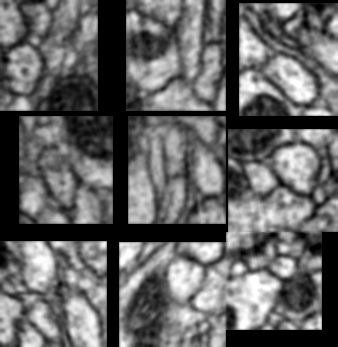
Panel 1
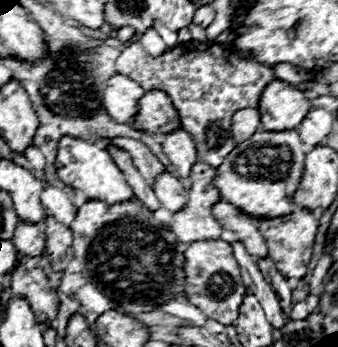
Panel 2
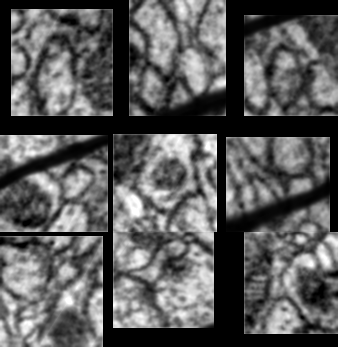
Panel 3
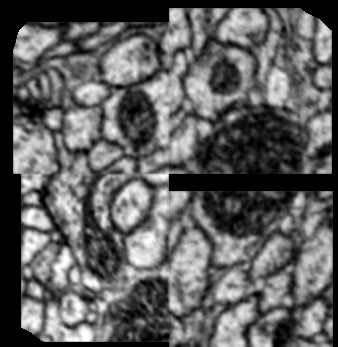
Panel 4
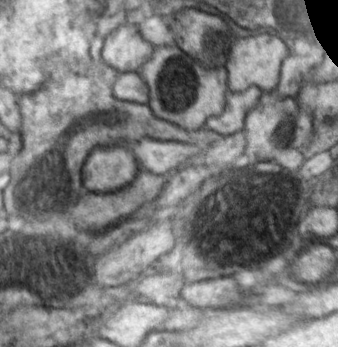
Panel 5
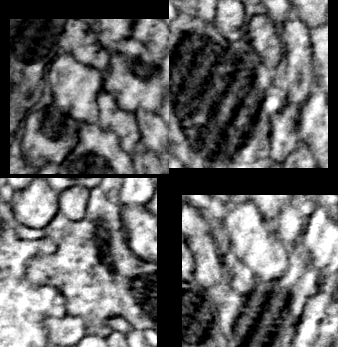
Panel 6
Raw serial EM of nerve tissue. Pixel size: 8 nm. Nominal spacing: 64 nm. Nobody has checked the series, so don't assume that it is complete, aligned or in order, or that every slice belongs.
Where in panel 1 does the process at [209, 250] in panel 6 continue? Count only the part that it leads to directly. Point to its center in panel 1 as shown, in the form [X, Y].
[186, 277]

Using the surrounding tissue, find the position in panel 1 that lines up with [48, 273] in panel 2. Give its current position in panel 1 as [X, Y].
[31, 160]

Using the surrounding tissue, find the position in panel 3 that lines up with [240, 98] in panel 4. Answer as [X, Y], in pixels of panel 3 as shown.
[149, 172]

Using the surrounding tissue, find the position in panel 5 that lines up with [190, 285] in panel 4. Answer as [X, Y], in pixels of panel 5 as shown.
[138, 265]

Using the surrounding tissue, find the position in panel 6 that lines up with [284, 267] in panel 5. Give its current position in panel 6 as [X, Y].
[265, 67]

